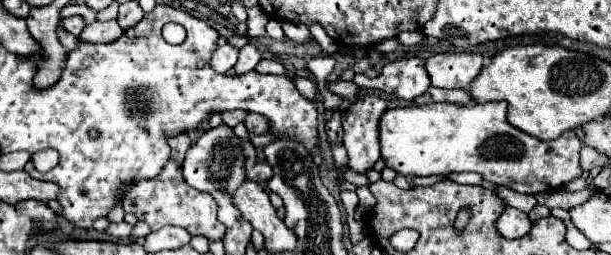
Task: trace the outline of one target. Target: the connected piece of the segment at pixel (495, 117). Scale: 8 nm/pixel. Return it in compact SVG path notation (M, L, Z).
M491 102L491 104L473 104L473 106L451 106L451 104L429 104L429 106L405 106L405 108L391 108L385 110L379 118L379 144L381 144L381 158L385 160L387 168L393 168L397 174L403 176L447 176L451 172L477 172L483 180L489 180L497 186L513 188L515 192L529 192L533 184L533 194L549 192L563 188L571 180L581 176L579 166L579 150L581 140L575 136L573 130L563 132L559 138L543 142L537 140L515 126L511 126L505 118L507 104L505 102Z

